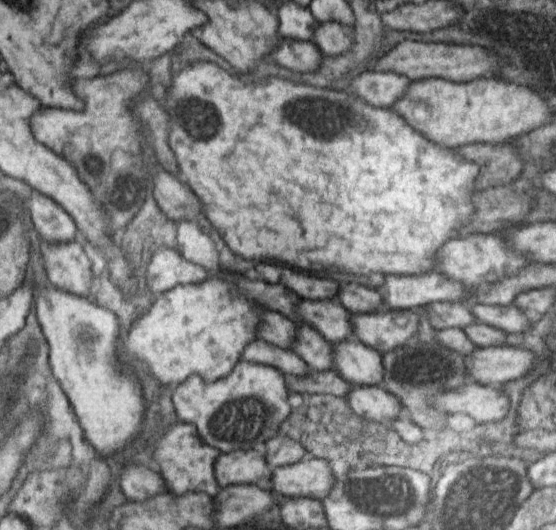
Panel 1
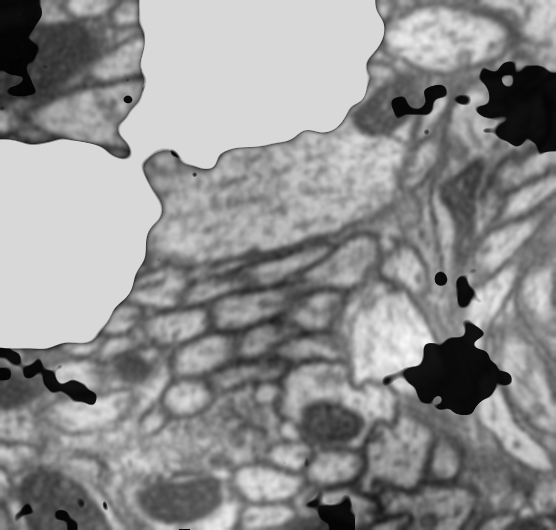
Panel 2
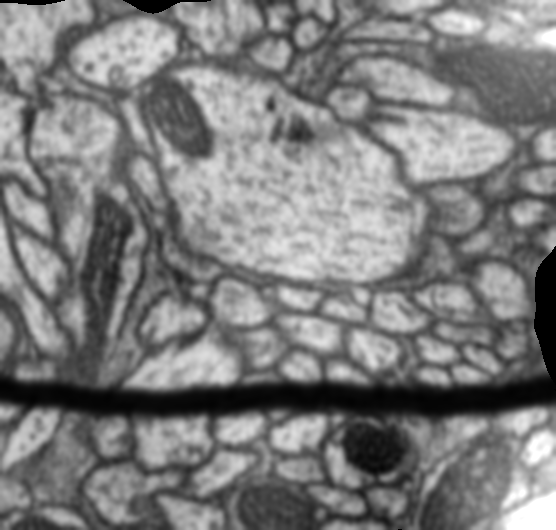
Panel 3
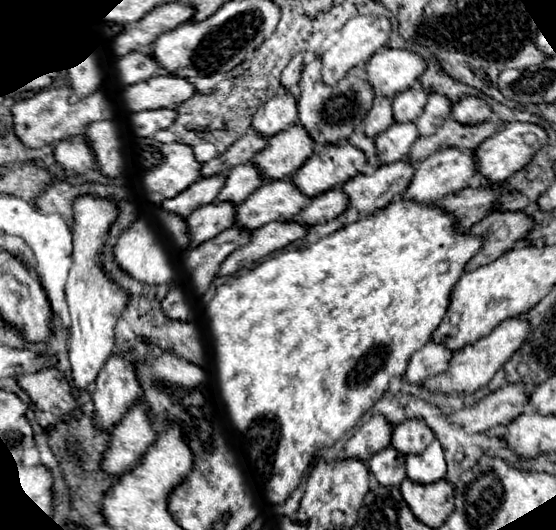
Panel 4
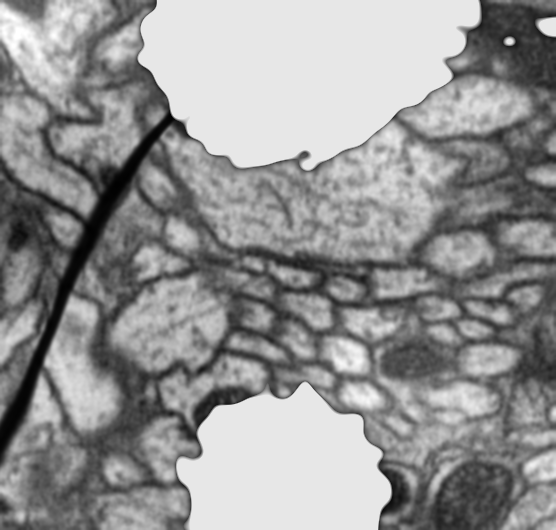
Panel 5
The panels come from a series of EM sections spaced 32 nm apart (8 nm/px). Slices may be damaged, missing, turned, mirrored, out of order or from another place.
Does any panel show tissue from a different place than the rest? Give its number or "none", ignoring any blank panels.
none

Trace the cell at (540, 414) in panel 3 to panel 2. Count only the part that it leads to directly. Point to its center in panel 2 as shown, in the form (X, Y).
(14, 455)

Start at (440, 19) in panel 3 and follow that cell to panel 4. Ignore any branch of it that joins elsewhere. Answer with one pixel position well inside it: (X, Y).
(555, 394)

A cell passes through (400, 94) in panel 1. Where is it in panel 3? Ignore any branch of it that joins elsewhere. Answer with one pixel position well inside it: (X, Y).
(351, 105)

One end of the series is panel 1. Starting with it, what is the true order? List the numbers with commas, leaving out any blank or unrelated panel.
1, 5, 4, 2, 3

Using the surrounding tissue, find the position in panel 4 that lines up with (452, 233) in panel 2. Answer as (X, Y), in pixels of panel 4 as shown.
(167, 370)

